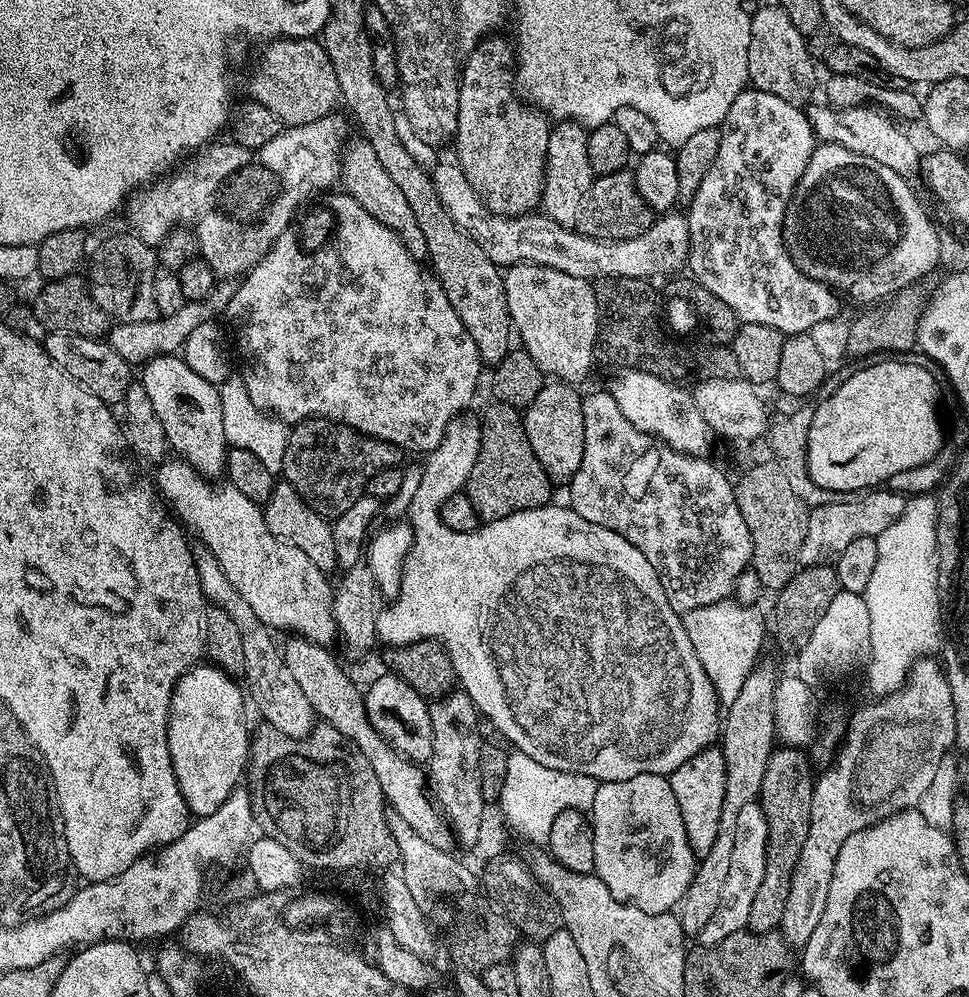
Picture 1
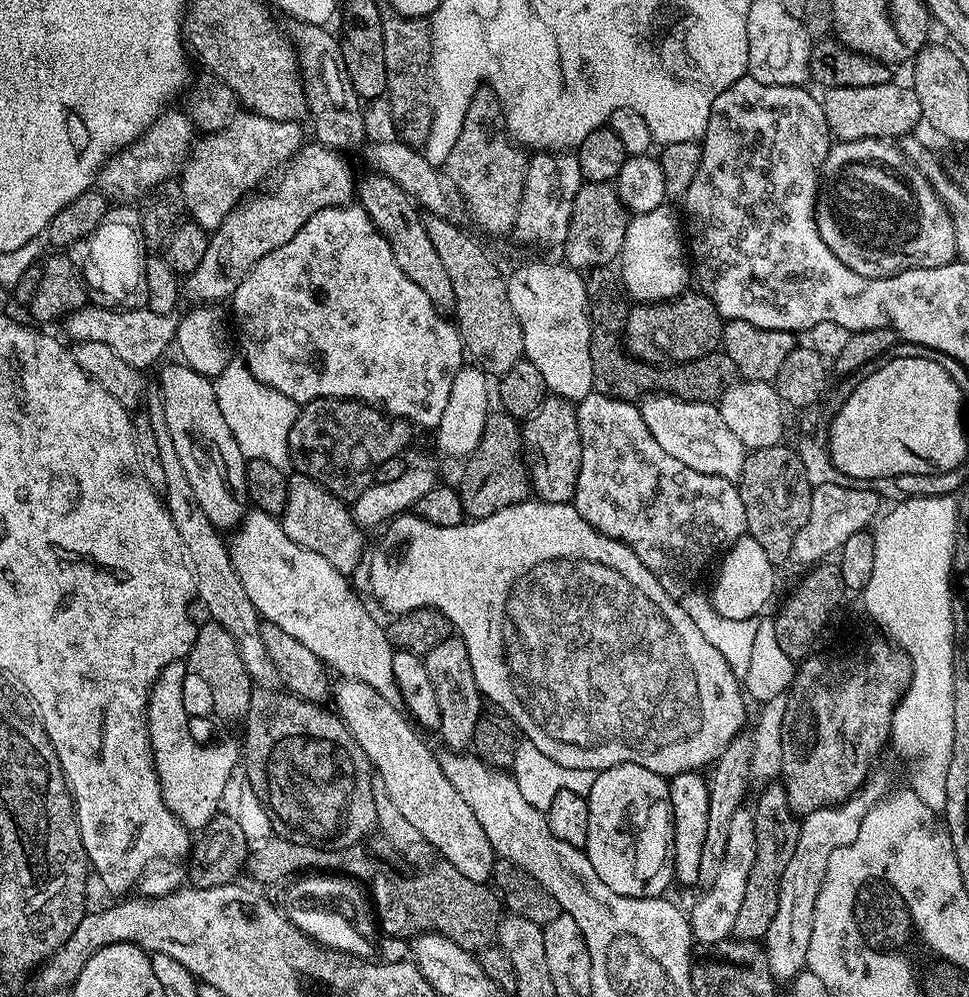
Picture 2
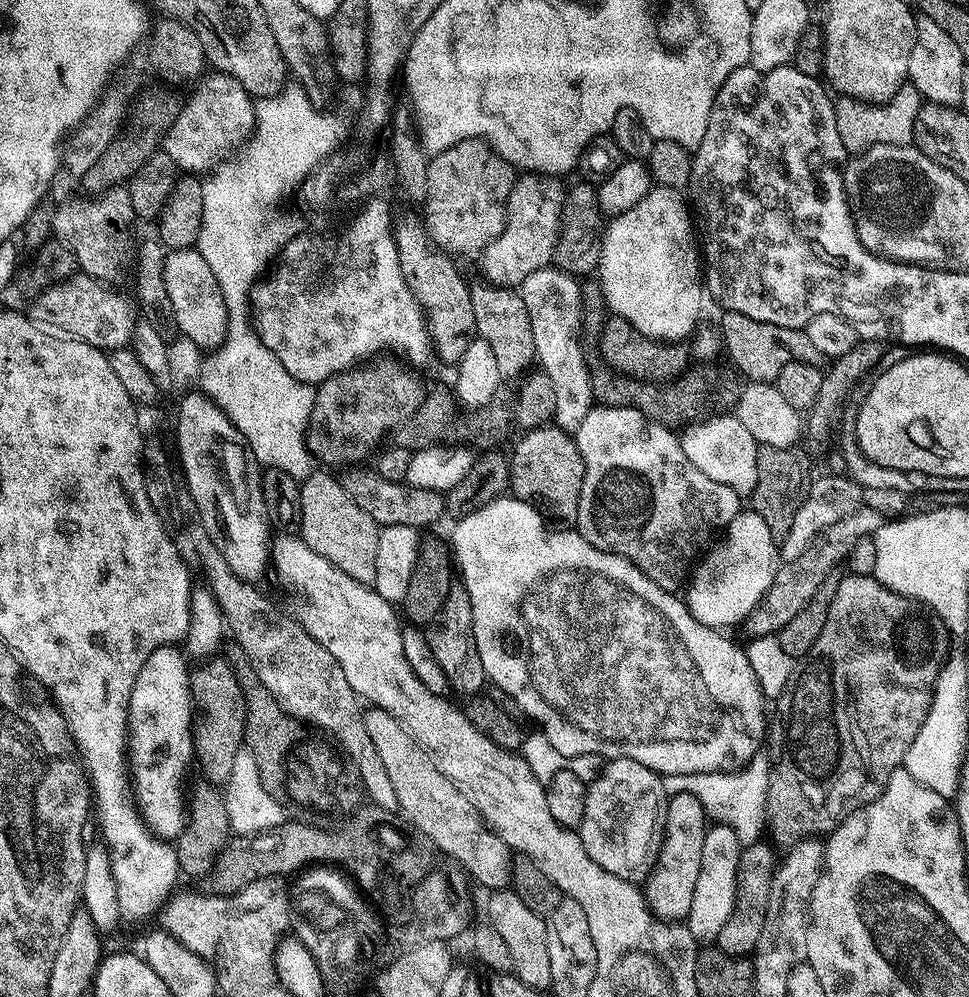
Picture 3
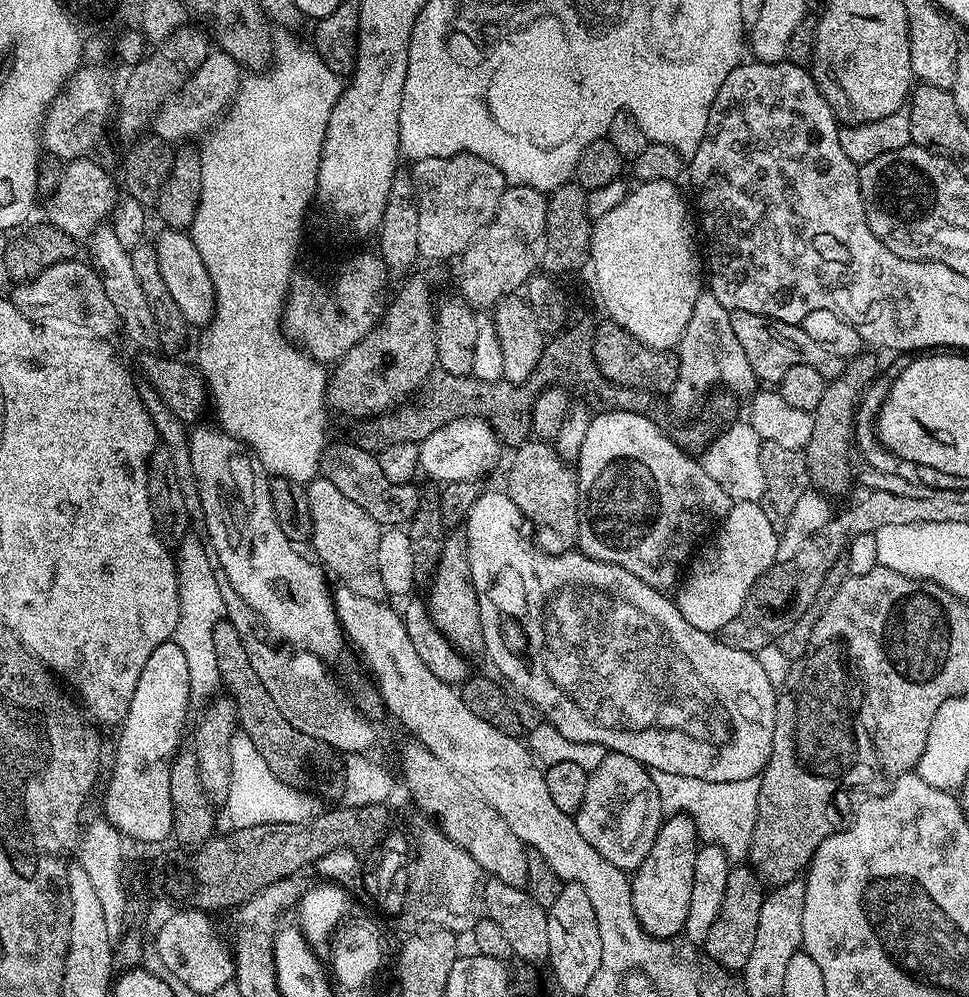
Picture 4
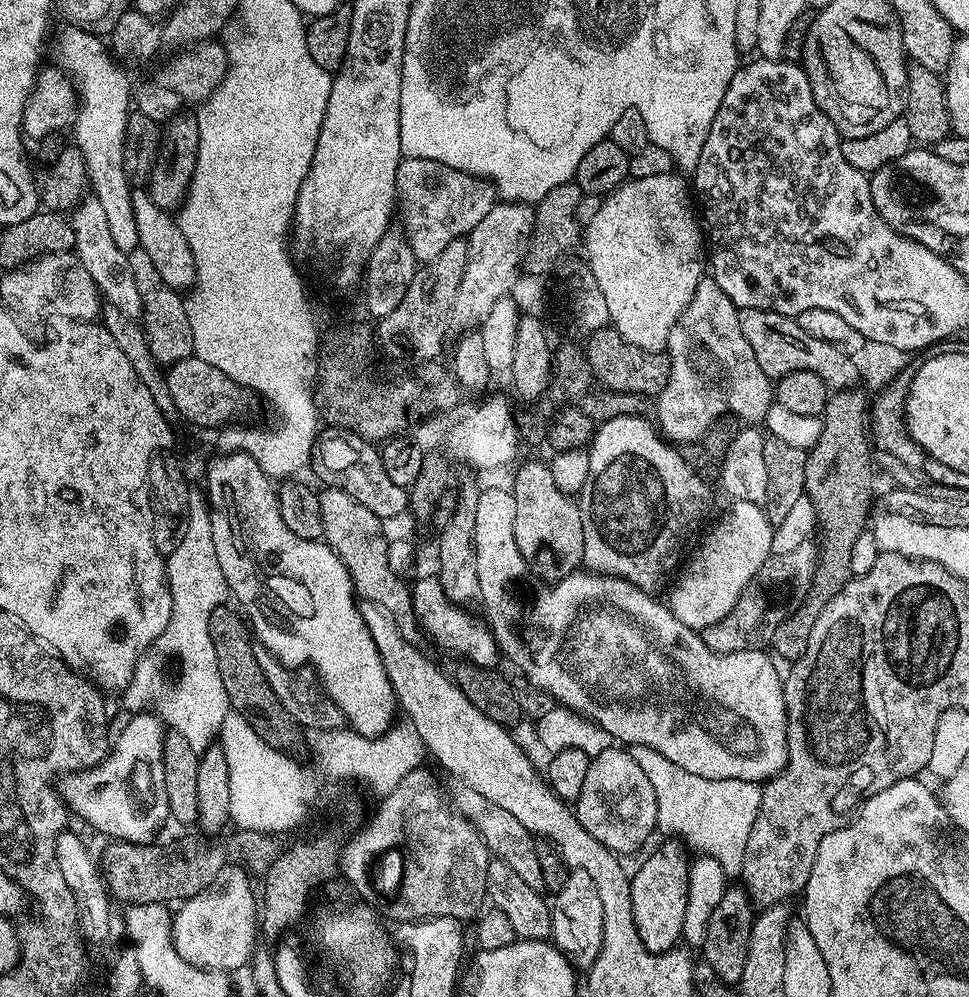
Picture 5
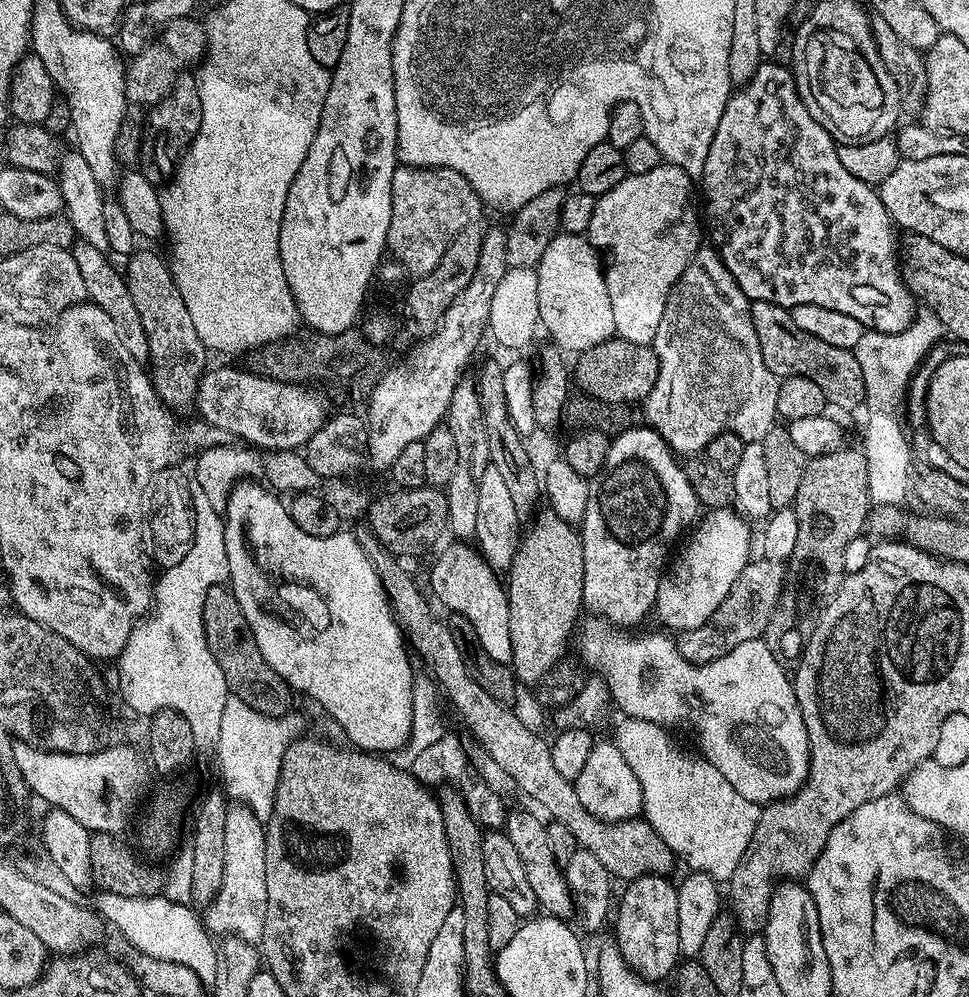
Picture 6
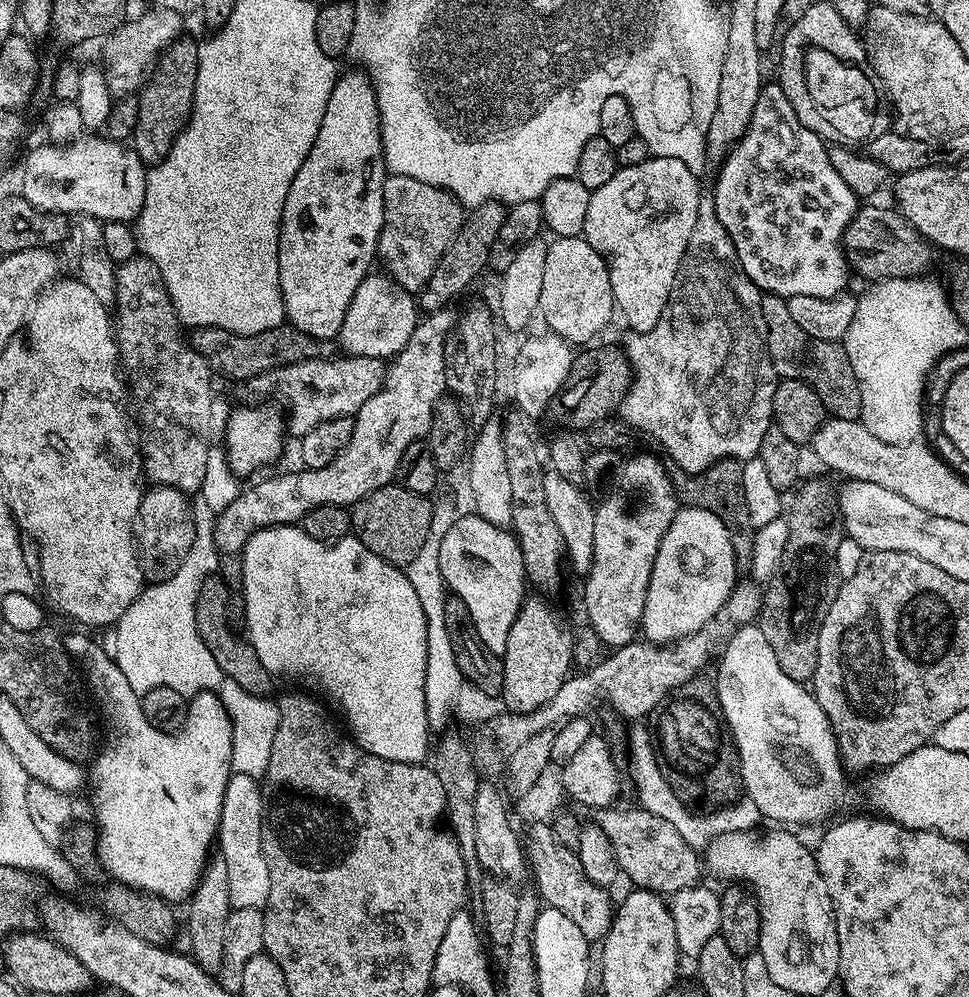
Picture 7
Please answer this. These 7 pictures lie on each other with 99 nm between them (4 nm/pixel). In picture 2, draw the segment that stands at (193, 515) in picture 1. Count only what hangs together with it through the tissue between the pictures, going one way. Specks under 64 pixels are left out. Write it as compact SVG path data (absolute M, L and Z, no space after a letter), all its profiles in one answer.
M259 510L245 512L243 520L231 533L227 541L229 556L233 568L246 590L247 597L257 608L257 614L269 624L277 624L290 638L298 638L310 654L314 654L333 673L346 680L361 680L366 686L374 686L378 694L389 698L397 695L398 689L394 670L392 669L392 653L394 651L383 623L379 624L368 613L368 608L359 600L358 592L352 587L349 577L343 576L322 554L314 554L314 550L306 550L298 546L286 534L277 517Z

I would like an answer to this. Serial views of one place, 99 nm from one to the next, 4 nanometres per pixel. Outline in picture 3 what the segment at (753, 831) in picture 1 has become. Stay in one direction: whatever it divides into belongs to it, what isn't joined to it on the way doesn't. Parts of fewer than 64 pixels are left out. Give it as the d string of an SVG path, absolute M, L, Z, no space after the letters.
M713 823L706 834L706 842L702 842L702 867L698 869L698 882L694 882L694 899L690 901L690 914L686 923L690 934L695 938L697 945L711 945L722 930L726 918L730 918L730 910L734 910L734 894L738 882L738 862L740 861L741 843L738 834L728 825Z

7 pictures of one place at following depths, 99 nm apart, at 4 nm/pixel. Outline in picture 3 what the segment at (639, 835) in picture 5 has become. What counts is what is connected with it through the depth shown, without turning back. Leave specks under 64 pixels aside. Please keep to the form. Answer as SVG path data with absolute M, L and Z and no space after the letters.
M621 756L601 767L598 778L588 785L586 814L578 835L586 854L614 878L640 886L652 873L660 853L658 829L666 818L669 795L663 790L660 773L651 772L642 762Z

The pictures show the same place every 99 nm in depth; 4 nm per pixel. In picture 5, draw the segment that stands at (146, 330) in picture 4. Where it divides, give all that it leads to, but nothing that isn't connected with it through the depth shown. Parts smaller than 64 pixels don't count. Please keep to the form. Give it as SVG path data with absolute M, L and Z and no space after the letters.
M96 196L83 197L74 207L70 214L72 229L75 236L74 254L86 268L86 272L94 279L96 288L107 303L110 303L124 314L138 318L141 312L141 299L138 286L135 285L134 272L130 267L128 253L118 249L111 231L107 224L107 215L104 213Z

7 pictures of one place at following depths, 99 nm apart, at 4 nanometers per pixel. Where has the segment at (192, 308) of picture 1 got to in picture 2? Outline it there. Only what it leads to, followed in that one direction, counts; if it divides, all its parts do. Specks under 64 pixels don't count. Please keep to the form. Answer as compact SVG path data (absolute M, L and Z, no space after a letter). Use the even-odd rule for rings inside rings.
M319 142L305 143L283 169L284 177L269 192L257 191L232 209L220 227L209 235L202 267L187 277L187 287L189 284L196 288L200 302L231 301L238 286L242 286L242 278L254 270L257 262L270 254L270 250L290 242L318 210L353 203L358 180L352 177L351 166L340 156L343 155L337 149L325 148ZM92 302L68 313L63 321L65 328L76 342L102 342L130 366L147 370L151 364L159 365L165 359L164 351L173 347L176 338L177 317L154 314L147 306L131 308L106 308ZM161 359L161 360L160 360ZM160 360L160 361L159 361Z

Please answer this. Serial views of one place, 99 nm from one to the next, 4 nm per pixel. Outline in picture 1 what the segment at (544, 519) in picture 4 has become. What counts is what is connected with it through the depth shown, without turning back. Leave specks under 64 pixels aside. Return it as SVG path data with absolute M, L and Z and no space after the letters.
M553 379L551 382L545 382L542 390L538 390L538 398L530 402L530 406L523 409L524 429L526 438L530 438L530 446L542 462L542 470L552 480L553 485L567 485L574 478L578 466L582 466L582 450L584 449L584 423L582 422L582 406L584 401L581 393L576 393L577 389L571 384L565 384L564 381Z

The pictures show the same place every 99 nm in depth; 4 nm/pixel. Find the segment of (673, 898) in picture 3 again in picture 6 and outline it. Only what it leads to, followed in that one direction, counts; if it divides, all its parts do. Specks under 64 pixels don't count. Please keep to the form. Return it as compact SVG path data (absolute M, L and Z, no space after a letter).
M640 876L636 880L627 881L623 885L624 893L619 893L618 903L614 908L614 924L616 920L616 937L614 943L620 949L622 958L628 967L634 969L645 980L663 981L663 976L673 971L681 959L678 946L678 894L677 885L671 884L668 876Z

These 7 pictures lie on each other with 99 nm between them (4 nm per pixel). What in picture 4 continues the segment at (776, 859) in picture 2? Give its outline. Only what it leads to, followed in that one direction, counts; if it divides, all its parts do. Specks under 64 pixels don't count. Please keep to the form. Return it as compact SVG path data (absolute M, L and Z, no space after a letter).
M744 862L729 867L722 910L718 910L718 918L714 918L714 926L710 926L710 934L706 934L702 945L703 951L708 951L707 959L718 962L718 966L728 972L743 973L746 962L750 962L754 938L758 934L758 914L762 914L765 895L765 881L760 879L755 867Z

